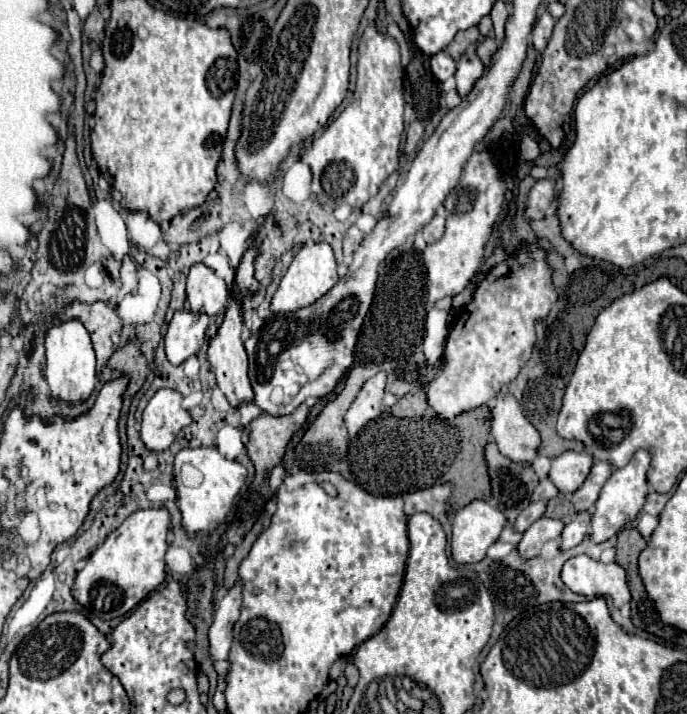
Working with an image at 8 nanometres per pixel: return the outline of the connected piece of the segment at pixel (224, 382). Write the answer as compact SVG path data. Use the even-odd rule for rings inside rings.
M231 300L225 312L225 320L217 332L215 338L211 338L209 342L209 364L211 364L211 372L217 378L217 386L221 388L221 392L227 396L229 404L233 408L241 408L243 404L253 402L253 388L247 376L247 354L245 354L245 346L241 340L241 328L243 328L243 318L239 316L239 308L237 302Z

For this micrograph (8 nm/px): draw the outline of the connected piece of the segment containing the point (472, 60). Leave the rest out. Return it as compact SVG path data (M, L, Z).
M469 48L459 64L457 64L457 72L455 72L455 80L457 80L457 92L461 98L465 98L465 94L469 94L469 90L473 90L473 82L477 82L477 78L481 78L481 74L485 74L485 66L479 60L479 56L475 54L473 48Z

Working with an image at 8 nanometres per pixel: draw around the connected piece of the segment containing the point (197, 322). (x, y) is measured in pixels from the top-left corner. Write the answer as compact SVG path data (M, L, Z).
M177 310L163 338L167 360L179 366L189 356L195 356L197 350L201 348L201 342L205 342L207 328L209 328L207 314L193 314L189 310Z

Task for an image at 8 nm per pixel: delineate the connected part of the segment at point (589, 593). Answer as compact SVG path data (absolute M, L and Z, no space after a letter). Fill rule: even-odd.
M608 549L598 560L589 558L587 554L569 558L563 564L561 578L575 594L587 598L607 596L617 608L621 608L631 600L631 592L623 566L614 560L615 554L615 550Z

